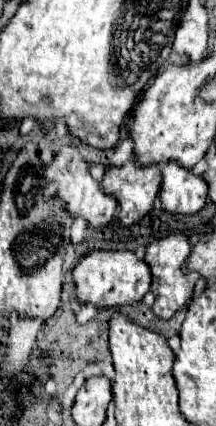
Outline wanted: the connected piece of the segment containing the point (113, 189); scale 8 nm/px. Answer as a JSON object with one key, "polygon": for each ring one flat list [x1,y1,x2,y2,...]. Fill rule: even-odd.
{"polygon":[[130,160,122,168,106,168,100,186,104,194,116,198,118,220,124,228,130,228,152,210,160,182,162,174,158,166,140,168]]}

